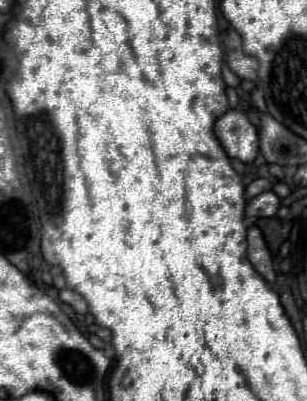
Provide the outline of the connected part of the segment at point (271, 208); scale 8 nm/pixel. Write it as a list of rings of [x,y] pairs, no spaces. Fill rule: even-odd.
[[[265,191],[257,195],[249,205],[247,205],[247,217],[273,217],[279,211],[279,197],[273,191]]]

